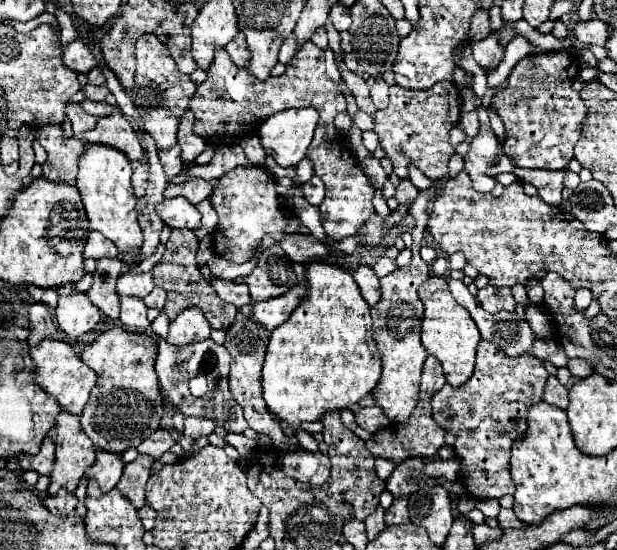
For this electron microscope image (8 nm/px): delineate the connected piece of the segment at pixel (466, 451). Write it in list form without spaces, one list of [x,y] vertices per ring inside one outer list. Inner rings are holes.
[[[481,340],[477,348],[475,374],[465,386],[443,386],[431,400],[437,424],[455,434],[455,456],[461,460],[461,484],[465,492],[477,500],[501,498],[513,494],[513,478],[509,472],[509,450],[521,428],[513,428],[527,418],[527,408],[543,398],[549,372],[533,354],[507,358],[491,342]],[[519,418],[519,420],[515,420]]]

